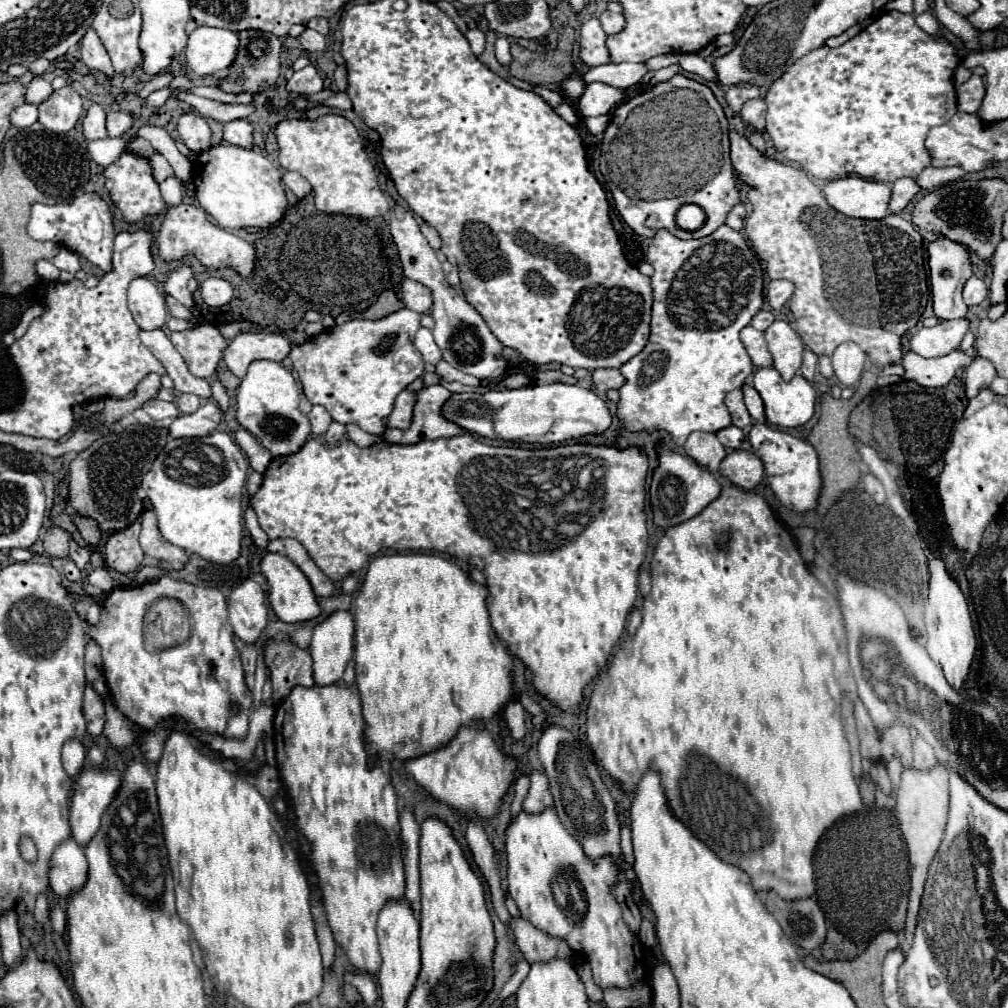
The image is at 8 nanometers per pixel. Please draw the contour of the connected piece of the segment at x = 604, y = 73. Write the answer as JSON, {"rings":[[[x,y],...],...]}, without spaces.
{"rings":[[[621,62],[621,64],[603,64],[603,66],[595,66],[589,68],[581,78],[585,84],[591,82],[603,82],[609,84],[613,88],[625,90],[633,84],[639,84],[643,80],[643,76],[647,74],[645,64],[633,64],[633,62]]]}

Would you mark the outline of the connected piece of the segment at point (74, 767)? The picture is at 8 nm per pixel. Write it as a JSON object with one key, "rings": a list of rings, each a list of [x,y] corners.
{"rings":[[[69,740],[65,746],[63,746],[63,768],[65,772],[75,778],[81,768],[85,764],[85,748],[79,740]]]}

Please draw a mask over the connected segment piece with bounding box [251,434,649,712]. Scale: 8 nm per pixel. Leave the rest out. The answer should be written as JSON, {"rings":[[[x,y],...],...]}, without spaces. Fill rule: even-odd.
{"rings":[[[459,434],[451,438],[437,438],[437,440],[423,440],[411,446],[389,444],[385,440],[369,446],[359,448],[353,442],[341,442],[339,446],[327,446],[325,442],[311,438],[303,444],[303,448],[289,456],[273,458],[265,476],[263,484],[259,486],[257,494],[251,496],[251,506],[259,516],[261,528],[269,534],[269,538],[295,538],[299,540],[317,568],[327,574],[333,582],[343,580],[345,576],[361,570],[371,556],[381,550],[439,550],[461,560],[467,560],[471,566],[483,572],[487,578],[487,610],[491,618],[491,626],[501,640],[509,646],[509,650],[533,672],[533,688],[561,712],[573,710],[581,698],[585,686],[599,674],[599,670],[607,664],[613,646],[621,638],[625,628],[625,620],[629,610],[637,598],[637,574],[639,566],[647,554],[647,514],[645,514],[645,480],[647,480],[647,454],[639,446],[629,448],[615,448],[615,446],[591,446],[585,442],[569,444],[569,446],[551,446],[551,448],[513,448],[513,446],[487,446],[477,440],[473,434]],[[535,522],[539,522],[539,530]],[[539,536],[539,542],[531,542],[531,538]]]}

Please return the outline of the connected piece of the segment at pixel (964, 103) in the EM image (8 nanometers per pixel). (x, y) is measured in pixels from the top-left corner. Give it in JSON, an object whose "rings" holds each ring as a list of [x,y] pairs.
{"rings":[[[971,76],[965,84],[957,86],[957,106],[963,112],[969,114],[979,112],[983,98],[985,98],[985,86],[981,76]]]}

